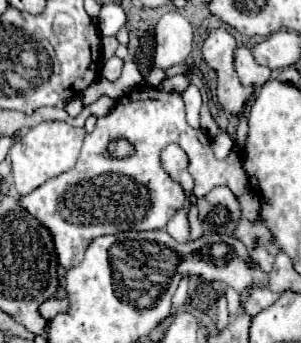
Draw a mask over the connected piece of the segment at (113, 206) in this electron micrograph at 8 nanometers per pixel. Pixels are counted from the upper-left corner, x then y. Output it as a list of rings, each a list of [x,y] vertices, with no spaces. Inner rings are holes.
[[[139,87],[117,99],[109,115],[97,119],[97,127],[93,133],[85,135],[81,155],[71,171],[49,179],[33,193],[21,197],[21,205],[51,231],[59,263],[65,269],[81,263],[85,249],[95,237],[133,229],[163,229],[181,209],[181,185],[169,179],[159,163],[159,153],[169,143],[181,145],[187,153],[197,199],[219,185],[229,187],[237,197],[251,191],[241,157],[237,153],[229,153],[223,161],[215,159],[209,135],[187,125],[181,93],[163,93],[155,87]],[[117,139],[129,141],[135,153],[125,159],[111,157],[109,143]],[[135,183],[147,187],[149,201],[135,201]]]

